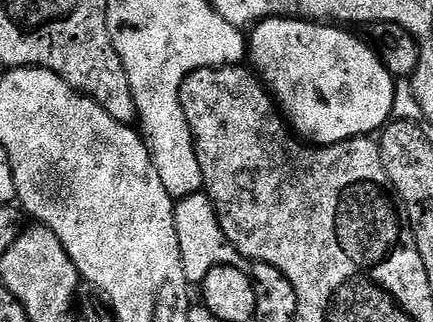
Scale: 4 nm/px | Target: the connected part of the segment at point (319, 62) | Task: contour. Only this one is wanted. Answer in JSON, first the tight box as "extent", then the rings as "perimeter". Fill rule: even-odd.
{"extent":[247,16,397,147],"perimeter":[[[285,16],[267,17],[252,26],[247,37],[247,57],[250,62],[253,60],[256,76],[275,98],[292,132],[314,146],[324,147],[338,145],[353,137],[368,137],[384,129],[393,117],[397,86],[393,76],[382,66],[374,46],[364,45],[345,27]]]}

